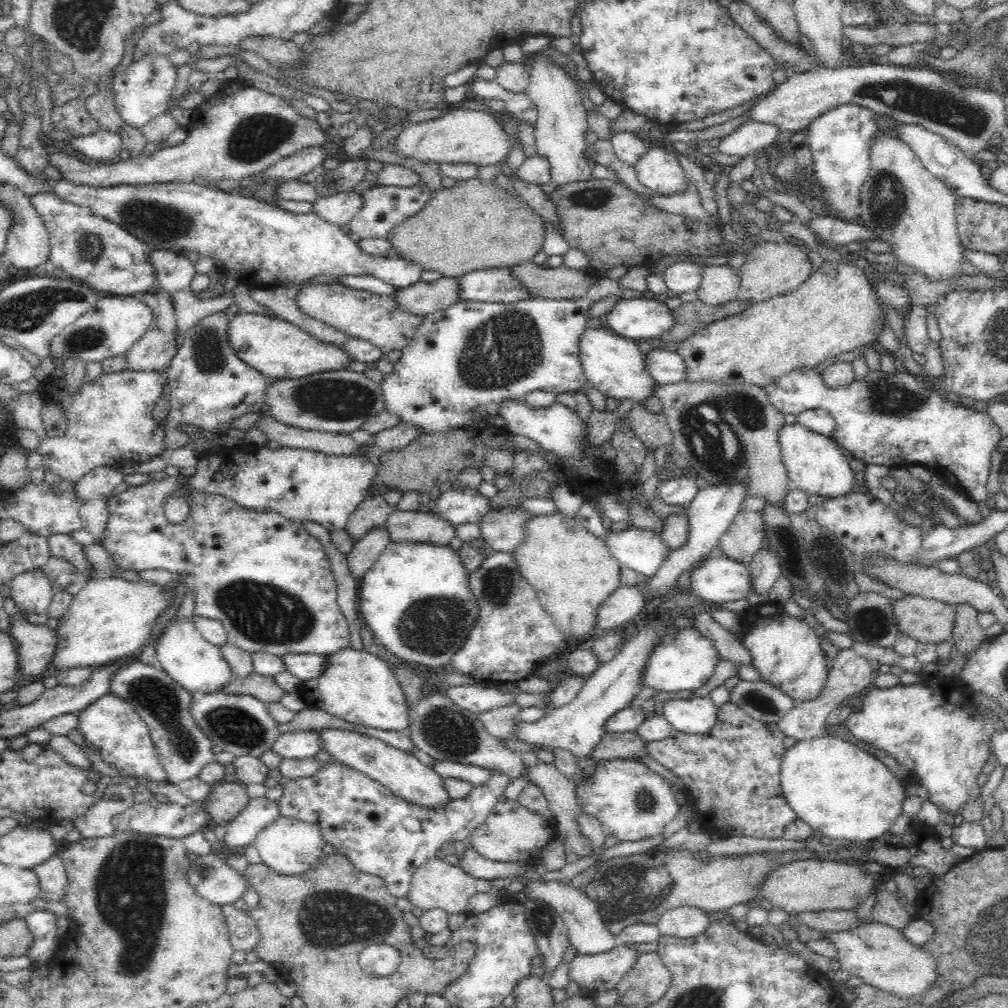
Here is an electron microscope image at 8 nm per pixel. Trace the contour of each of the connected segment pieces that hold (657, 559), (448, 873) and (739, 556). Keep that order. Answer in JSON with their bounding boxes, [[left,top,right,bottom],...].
[[603,528,671,578],[407,856,478,916],[719,510,765,567]]

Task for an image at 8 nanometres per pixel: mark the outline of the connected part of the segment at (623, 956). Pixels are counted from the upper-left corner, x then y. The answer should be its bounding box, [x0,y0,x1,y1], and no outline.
[569,943,639,993]

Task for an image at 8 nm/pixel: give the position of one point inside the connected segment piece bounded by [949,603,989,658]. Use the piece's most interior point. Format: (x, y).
(968, 635)

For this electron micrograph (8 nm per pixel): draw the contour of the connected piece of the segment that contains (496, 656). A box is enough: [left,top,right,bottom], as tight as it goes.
[450,551,565,685]

